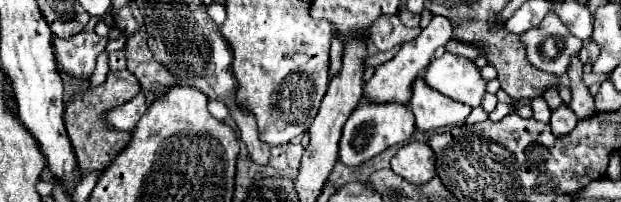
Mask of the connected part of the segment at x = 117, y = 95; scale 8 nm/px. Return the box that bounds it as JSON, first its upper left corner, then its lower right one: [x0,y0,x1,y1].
[65,70,140,176]

